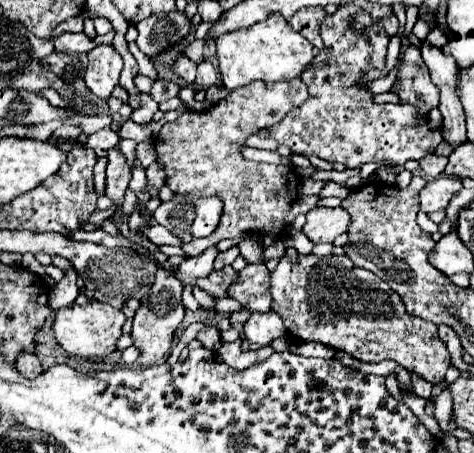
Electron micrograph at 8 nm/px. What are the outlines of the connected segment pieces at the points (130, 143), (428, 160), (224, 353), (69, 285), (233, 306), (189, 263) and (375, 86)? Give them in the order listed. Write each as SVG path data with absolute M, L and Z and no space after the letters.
M123 139L121 141L120 151L125 155L130 168L133 169L136 158L137 143L131 139Z
M427 154L425 158L419 160L419 168L425 172L427 178L437 178L445 166L447 166L449 158L447 156L437 156L437 154Z
M241 340L237 342L231 342L231 344L223 344L219 348L219 356L231 366L231 368L237 368L237 370L243 370L243 368L249 368L251 364L255 364L259 360L259 356L265 356L261 354L261 350L247 350L243 352L241 350Z
M71 266L71 268L65 272L63 280L55 284L55 288L51 290L51 296L49 296L49 304L51 304L53 310L63 308L63 306L71 306L71 304L75 302L75 298L77 298L77 294L79 294L77 278L79 278L79 274L77 274L77 270Z
M229 297L223 299L216 298L214 311L233 312L241 310L241 305L235 299Z
M213 246L213 248L205 250L205 252L199 254L199 256L185 258L185 260L179 264L179 268L177 268L177 272L175 272L175 278L177 278L183 286L191 286L191 288L193 288L199 278L205 278L207 272L213 270L213 260L215 260L217 254L219 254L219 252L217 252L217 248Z
M399 58L399 62L395 64L395 68L387 74L387 76L383 76L383 78L377 78L377 80L373 80L371 84L369 84L369 90L373 92L373 94L379 94L379 92L389 92L391 88L393 88L393 84L397 82L397 76L399 76L399 70L401 68L401 58Z

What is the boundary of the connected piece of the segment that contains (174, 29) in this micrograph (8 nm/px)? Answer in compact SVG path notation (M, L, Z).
M173 12L171 16L151 16L135 24L139 30L137 46L149 58L157 56L165 48L173 46L177 40L185 38L191 28L191 20L183 12Z

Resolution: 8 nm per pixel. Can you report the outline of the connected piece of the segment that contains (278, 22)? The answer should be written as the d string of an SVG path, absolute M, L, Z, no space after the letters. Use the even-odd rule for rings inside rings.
M269 16L267 20L253 24L251 28L239 28L235 32L223 34L215 42L223 86L229 92L255 80L277 82L299 78L313 60L313 46L307 42L307 38L295 32L289 22L283 20L283 16Z

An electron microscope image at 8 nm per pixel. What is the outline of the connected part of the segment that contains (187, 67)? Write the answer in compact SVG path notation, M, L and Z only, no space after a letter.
M181 54L181 56L175 60L175 64L173 64L173 72L175 72L179 78L183 78L187 84L193 84L193 82L195 82L197 64L195 64L189 56Z

